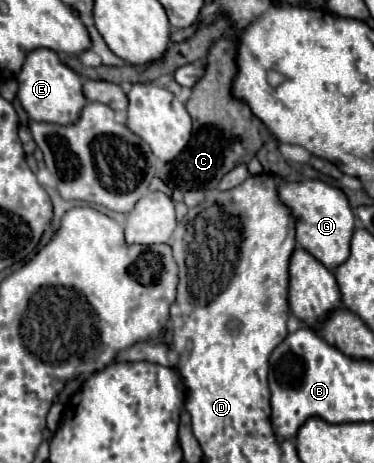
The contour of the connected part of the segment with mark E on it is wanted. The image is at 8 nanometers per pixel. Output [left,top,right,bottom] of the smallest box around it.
[18,48,86,124]

